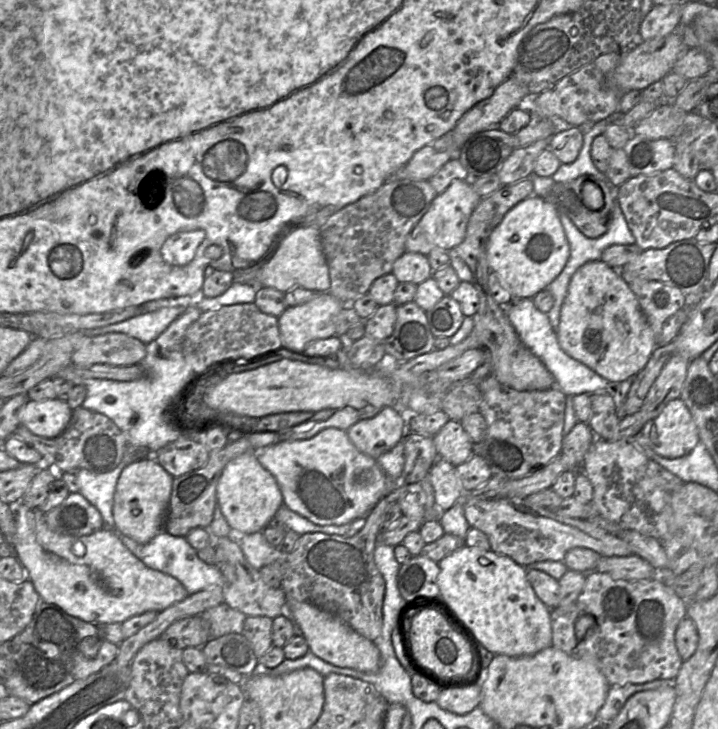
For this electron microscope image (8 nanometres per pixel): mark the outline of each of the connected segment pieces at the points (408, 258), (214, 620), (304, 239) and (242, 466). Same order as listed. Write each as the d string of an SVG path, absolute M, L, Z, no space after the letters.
M406 251L396 259L391 273L395 275L398 282L409 282L418 285L432 277L433 270L427 256Z
M225 602L209 608L200 615L210 627L210 639L230 633L242 633L246 615Z
M297 226L281 237L269 259L261 265L261 285L283 293L294 287L316 292L330 290L329 270L322 249L319 226Z
M247 451L227 463L218 481L216 498L228 525L237 534L262 532L283 505L276 479L260 464L255 451Z

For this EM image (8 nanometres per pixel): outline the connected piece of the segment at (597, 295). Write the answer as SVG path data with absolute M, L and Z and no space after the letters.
M602 260L587 262L572 275L560 310L557 340L567 355L610 382L632 379L657 346L637 298L619 270Z

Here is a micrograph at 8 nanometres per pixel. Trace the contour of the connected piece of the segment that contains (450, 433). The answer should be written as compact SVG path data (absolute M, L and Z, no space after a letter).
M449 419L433 436L433 440L438 457L453 466L465 462L473 454L473 443L458 421Z

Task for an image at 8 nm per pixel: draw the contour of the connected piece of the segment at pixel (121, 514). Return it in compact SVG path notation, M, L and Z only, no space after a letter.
M144 458L127 465L117 481L113 517L115 527L140 544L150 542L164 527L174 477L154 458Z

